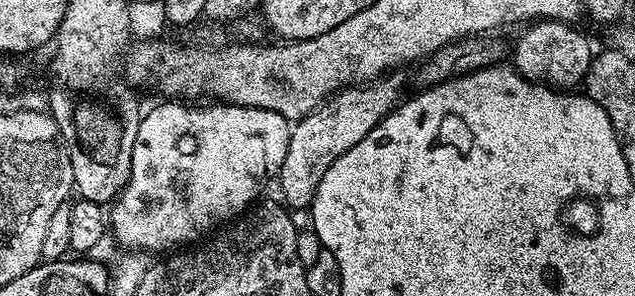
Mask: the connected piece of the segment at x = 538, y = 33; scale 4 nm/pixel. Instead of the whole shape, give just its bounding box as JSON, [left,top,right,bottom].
[512,18,592,90]

